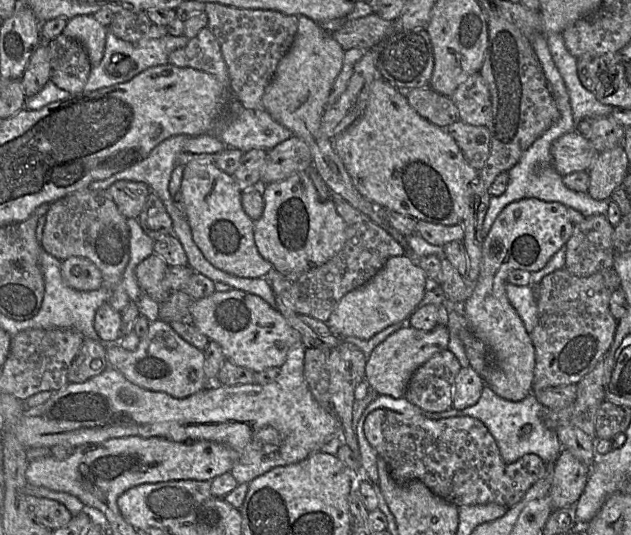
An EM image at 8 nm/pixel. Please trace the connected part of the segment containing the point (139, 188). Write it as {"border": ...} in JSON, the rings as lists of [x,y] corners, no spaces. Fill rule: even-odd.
{"border":[[[118,181],[108,189],[108,193],[124,217],[137,219],[151,191],[143,182]]]}

